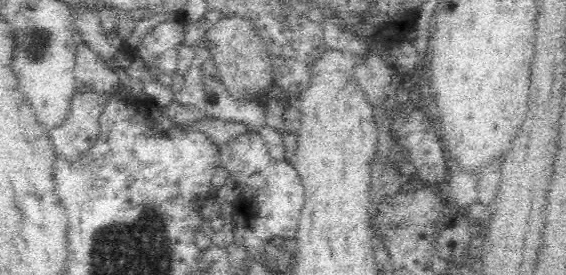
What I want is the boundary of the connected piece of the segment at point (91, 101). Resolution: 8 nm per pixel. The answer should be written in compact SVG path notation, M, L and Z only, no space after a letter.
M78 89L77 98L73 100L73 114L69 118L69 126L62 126L59 132L51 134L50 138L55 144L57 158L75 164L82 162L83 156L92 148L97 140L97 122L99 112L104 108L106 96L91 98L83 89Z

